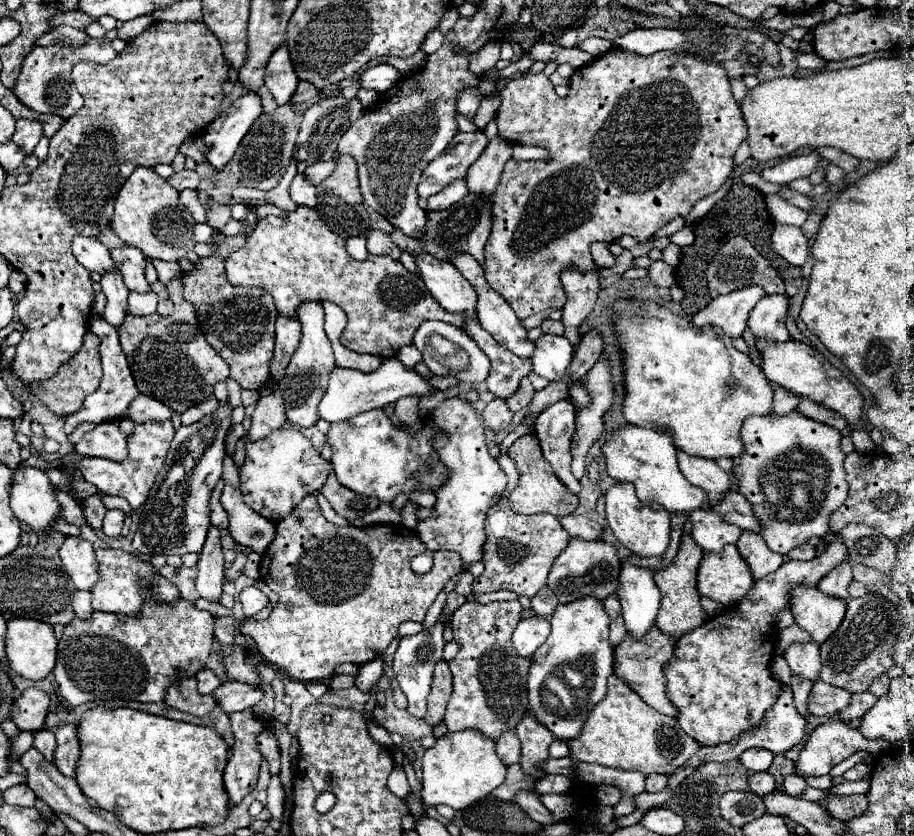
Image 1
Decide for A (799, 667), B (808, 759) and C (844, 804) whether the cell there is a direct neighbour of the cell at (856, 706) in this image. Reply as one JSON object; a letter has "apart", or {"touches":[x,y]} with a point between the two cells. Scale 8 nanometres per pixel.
{"A":"apart","B":{"touches":[842,717]},"C":"apart"}

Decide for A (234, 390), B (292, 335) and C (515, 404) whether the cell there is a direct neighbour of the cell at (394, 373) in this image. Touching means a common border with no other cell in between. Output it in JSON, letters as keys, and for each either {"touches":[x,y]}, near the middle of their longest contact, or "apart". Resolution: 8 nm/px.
{"A":"apart","B":"apart","C":"apart"}

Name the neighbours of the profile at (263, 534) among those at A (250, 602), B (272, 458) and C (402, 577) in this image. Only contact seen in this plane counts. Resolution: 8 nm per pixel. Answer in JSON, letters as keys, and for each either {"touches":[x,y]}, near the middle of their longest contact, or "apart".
{"A":"apart","B":{"touches":[246,503]},"C":{"touches":[273,539]}}

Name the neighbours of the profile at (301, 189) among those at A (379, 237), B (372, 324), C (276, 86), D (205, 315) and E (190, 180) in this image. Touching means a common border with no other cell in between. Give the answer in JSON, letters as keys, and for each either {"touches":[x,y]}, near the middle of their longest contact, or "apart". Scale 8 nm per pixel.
{"A":"apart","B":{"touches":[307,206]},"C":"apart","D":"apart","E":"apart"}

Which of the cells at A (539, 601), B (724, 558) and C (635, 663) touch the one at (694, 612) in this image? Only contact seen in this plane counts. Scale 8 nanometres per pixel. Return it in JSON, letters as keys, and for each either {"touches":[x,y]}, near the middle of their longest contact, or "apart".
{"A":"apart","B":{"touches":[696,575]},"C":{"touches":[664,632]}}

